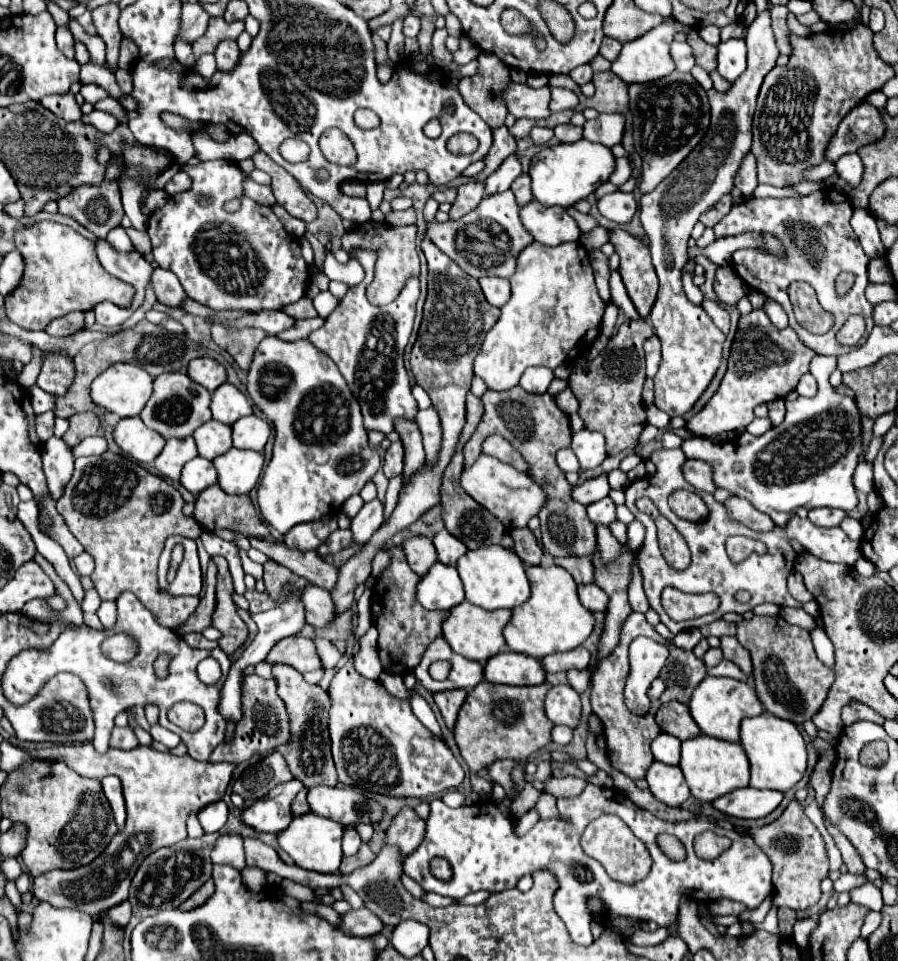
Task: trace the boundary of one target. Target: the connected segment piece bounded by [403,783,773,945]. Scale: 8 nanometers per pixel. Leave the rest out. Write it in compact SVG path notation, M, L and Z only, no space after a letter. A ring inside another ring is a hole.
M587 783L587 787L577 797L559 797L557 799L559 817L541 821L525 837L515 835L513 819L507 819L497 809L495 803L481 801L481 805L477 803L471 807L463 805L459 809L451 809L441 799L433 799L429 803L429 807L431 807L431 813L425 821L427 823L425 841L403 863L403 871L411 879L415 879L425 891L461 899L479 889L495 891L495 893L513 889L521 875L533 873L537 869L549 869L559 881L559 889L555 893L555 911L567 925L571 939L579 945L593 943L593 935L589 929L593 919L587 909L587 899L591 899L591 897L599 897L605 903L607 915L627 915L627 917L641 919L641 921L655 921L659 927L671 927L679 913L681 893L685 893L687 889L693 893L701 891L701 901L705 901L705 903L709 903L713 899L727 897L727 899L747 905L747 909L759 907L765 901L765 897L769 897L773 891L771 861L755 845L755 841L749 835L725 831L725 829L717 827L713 821L709 821L707 817L699 817L699 819L685 821L685 823L661 821L661 819L653 817L649 811L639 809L619 789L617 791L615 789L599 789L591 783ZM601 813L613 813L613 815L625 819L629 829L633 829L633 833L647 845L651 859L653 859L653 867L651 867L651 873L643 881L637 881L633 885L613 881L605 873L603 865L599 861L595 861L593 857L585 855L585 851L581 849L579 839L581 839L585 827L593 819L601 817ZM703 831L713 831L717 835L729 837L731 849L727 849L715 861L699 859L693 851L693 839L695 839L695 833L703 833ZM657 833L671 833L671 835L679 837L681 843L687 847L687 859L675 863L669 857L665 857L655 843ZM435 855L449 859L449 863L453 867L453 879L449 883L439 881L431 875L429 861Z

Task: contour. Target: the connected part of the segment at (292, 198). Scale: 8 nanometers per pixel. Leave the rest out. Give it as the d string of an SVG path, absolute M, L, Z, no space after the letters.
M257 151L251 159L257 169L271 175L273 195L275 195L277 203L287 209L289 215L293 215L305 223L311 223L317 219L315 203L301 191L299 183L281 165L271 161L271 157L267 157L267 153L263 153L263 151Z

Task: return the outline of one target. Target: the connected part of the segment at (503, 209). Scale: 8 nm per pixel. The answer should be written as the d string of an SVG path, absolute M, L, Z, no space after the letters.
M511 191L483 197L479 207L459 221L435 221L427 225L427 235L443 253L447 253L447 257L451 257L465 273L475 279L489 275L511 277L515 273L519 253L533 241L531 233L527 233L519 221L519 207Z

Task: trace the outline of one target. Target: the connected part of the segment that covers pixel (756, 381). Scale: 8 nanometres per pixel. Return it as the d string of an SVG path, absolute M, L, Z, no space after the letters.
M753 309L749 315L743 315L739 319L739 329L731 347L729 367L719 391L695 417L689 419L687 429L695 435L705 437L723 431L745 429L753 421L755 405L783 399L797 387L799 379L809 371L809 361L813 359L813 355L815 351L807 349L791 327L779 331L771 325L763 309Z

